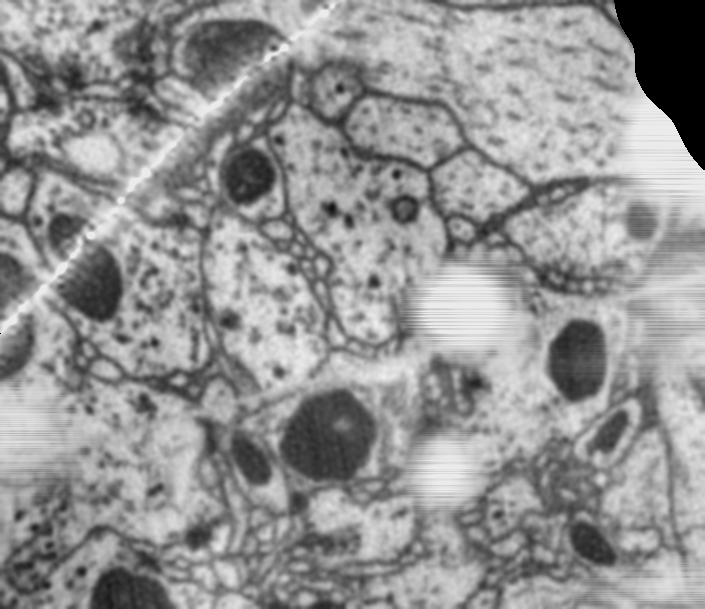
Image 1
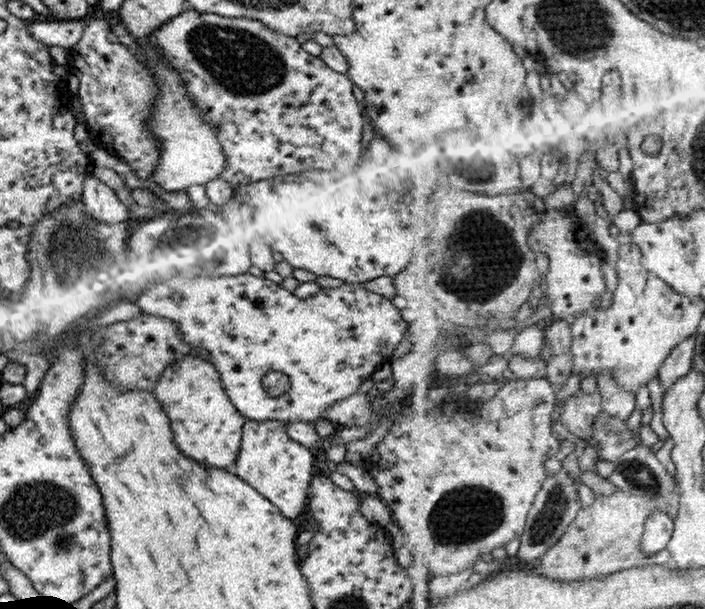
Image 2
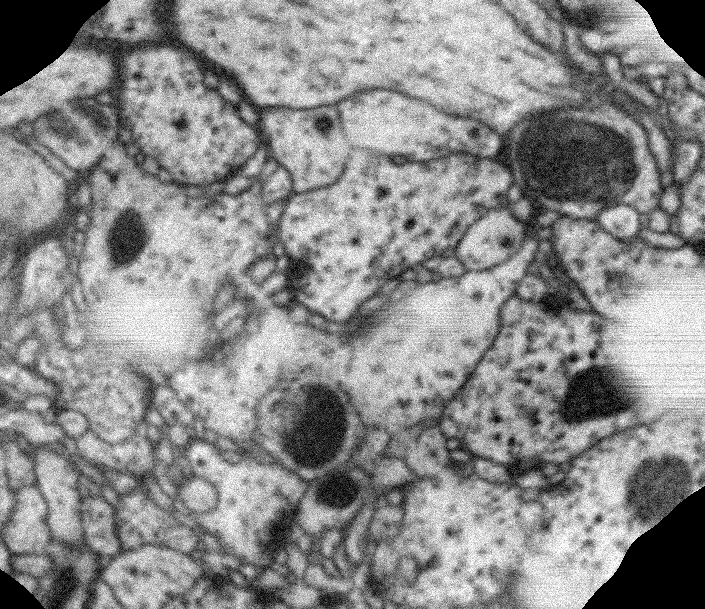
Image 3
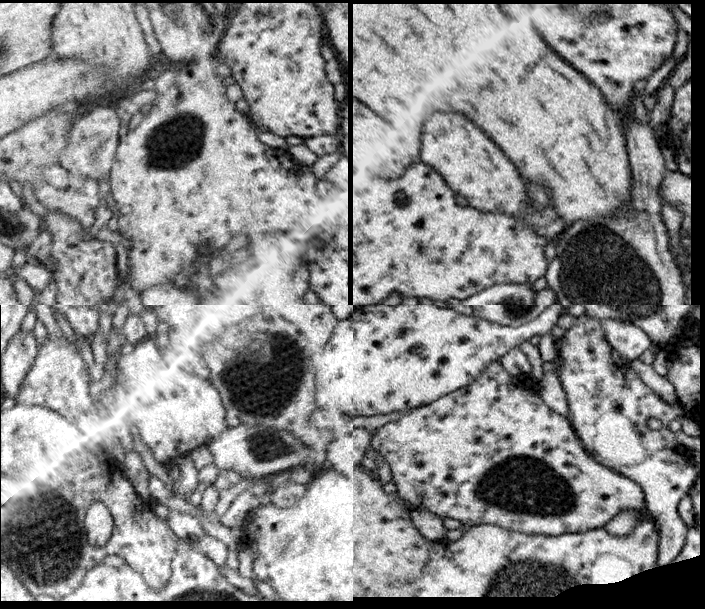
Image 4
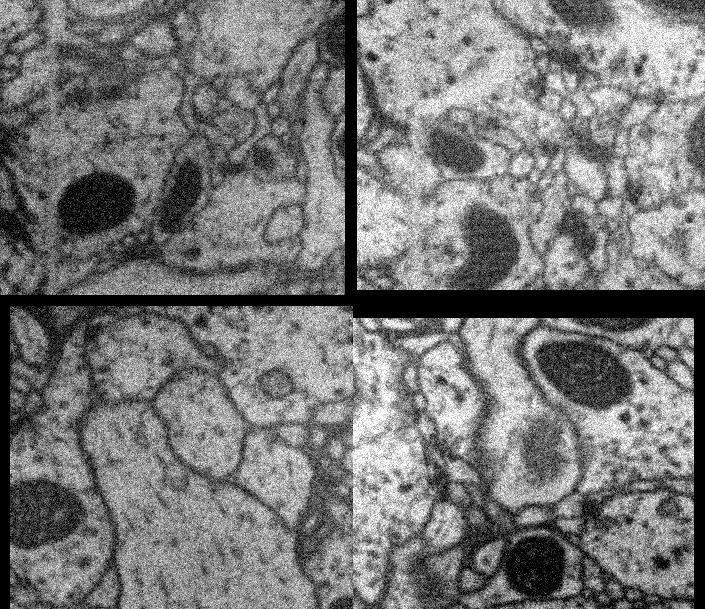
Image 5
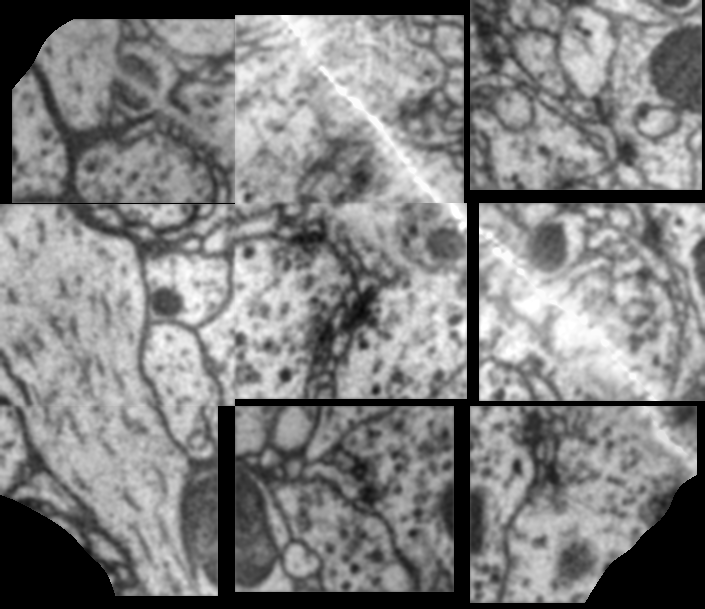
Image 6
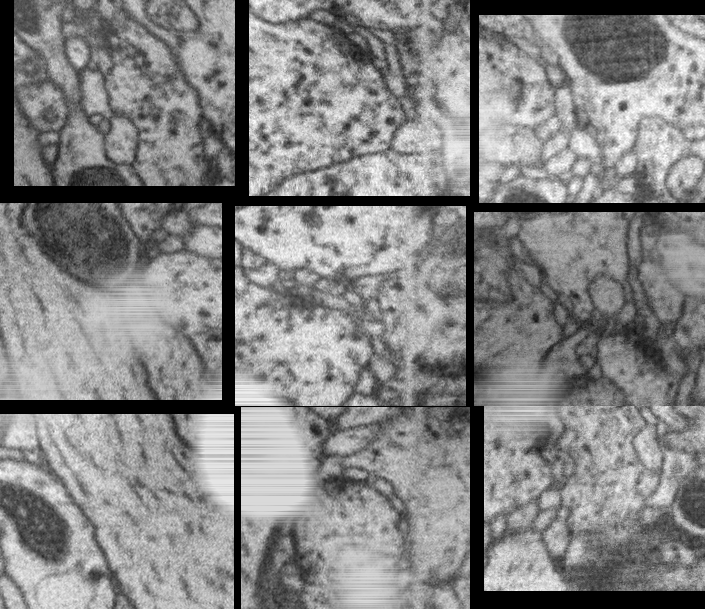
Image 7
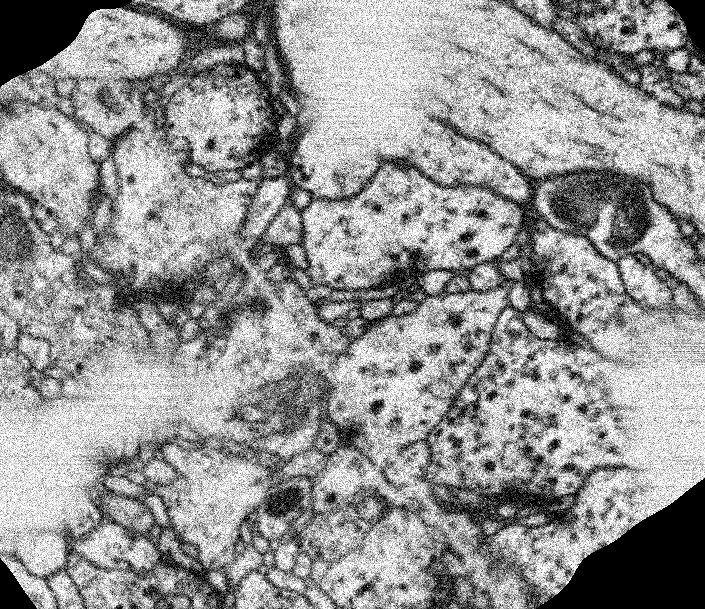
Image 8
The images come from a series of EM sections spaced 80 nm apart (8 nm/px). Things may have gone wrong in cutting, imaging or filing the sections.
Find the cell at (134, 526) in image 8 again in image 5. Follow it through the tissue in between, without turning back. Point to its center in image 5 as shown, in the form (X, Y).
(268, 9)

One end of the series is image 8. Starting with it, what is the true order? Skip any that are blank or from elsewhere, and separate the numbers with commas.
8, 7, 6, 3, 4, 1, 2, 5

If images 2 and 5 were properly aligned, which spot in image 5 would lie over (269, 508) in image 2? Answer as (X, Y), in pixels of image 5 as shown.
(270, 511)

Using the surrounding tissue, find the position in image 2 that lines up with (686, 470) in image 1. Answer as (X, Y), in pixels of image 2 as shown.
(602, 591)

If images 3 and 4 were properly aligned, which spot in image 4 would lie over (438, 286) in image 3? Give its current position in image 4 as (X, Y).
(438, 312)

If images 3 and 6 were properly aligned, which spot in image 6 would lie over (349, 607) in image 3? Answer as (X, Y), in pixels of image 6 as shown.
(662, 248)

